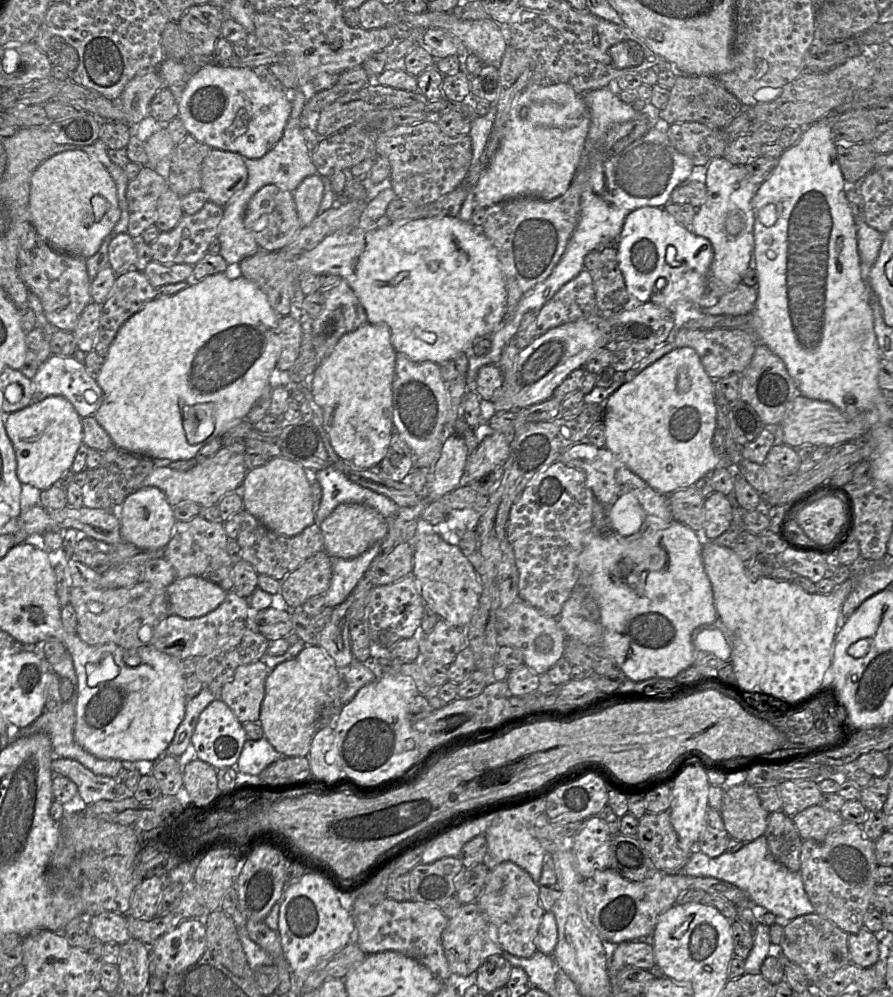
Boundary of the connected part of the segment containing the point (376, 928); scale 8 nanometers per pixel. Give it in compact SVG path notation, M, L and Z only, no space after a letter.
M386 897L367 912L355 914L354 920L354 938L351 942L356 942L367 955L395 951L417 960L441 981L447 981L451 976L442 945L442 933L449 918L439 906L429 906L413 900L399 902Z

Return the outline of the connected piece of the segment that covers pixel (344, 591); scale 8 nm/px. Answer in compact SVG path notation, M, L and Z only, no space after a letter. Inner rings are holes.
M376 543L355 558L332 558L332 579L323 595L326 607L334 608L346 600L379 552L380 543Z

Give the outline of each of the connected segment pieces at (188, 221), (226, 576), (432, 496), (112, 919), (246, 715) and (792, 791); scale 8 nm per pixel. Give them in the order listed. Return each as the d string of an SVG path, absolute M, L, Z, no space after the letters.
M207 201L196 213L183 214L178 224L168 232L160 232L150 243L152 259L165 265L186 263L195 265L204 255L214 236L218 236L218 226L223 217L223 207Z
M197 515L189 521L176 521L172 537L163 549L163 558L175 569L176 578L198 576L228 592L234 590L234 575L233 563L226 551L227 541L222 522L212 523Z
M453 434L448 437L442 447L441 455L435 465L432 478L429 481L429 488L427 489L425 495L420 496L425 497L426 501L438 501L441 497L459 487L463 481L464 469L468 456L469 452L465 442L459 436Z
M102 912L89 917L93 937L104 944L116 942L120 945L132 937L127 929L126 915L117 912Z
M262 660L237 667L233 677L223 685L219 697L243 724L259 722L265 697L265 682L270 670Z
M785 780L777 786L782 799L782 811L793 817L801 811L820 804L823 793L819 788L820 780Z

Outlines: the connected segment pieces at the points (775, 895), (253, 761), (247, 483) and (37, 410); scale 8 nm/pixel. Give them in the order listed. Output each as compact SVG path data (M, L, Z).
M765 835L745 843L735 853L724 852L716 858L711 858L700 850L693 850L681 873L729 882L744 891L755 907L766 909L775 917L793 920L802 915L815 913L804 890L800 873L790 871L773 858Z
M265 737L259 740L247 739L236 767L241 773L259 776L266 767L282 757Z
M273 457L265 464L248 470L240 486L240 494L243 509L277 534L296 536L315 522L308 472L288 459Z
M51 395L5 416L5 431L16 455L16 475L21 483L39 490L51 487L64 472L71 469L79 446L83 443L82 418L64 396Z

